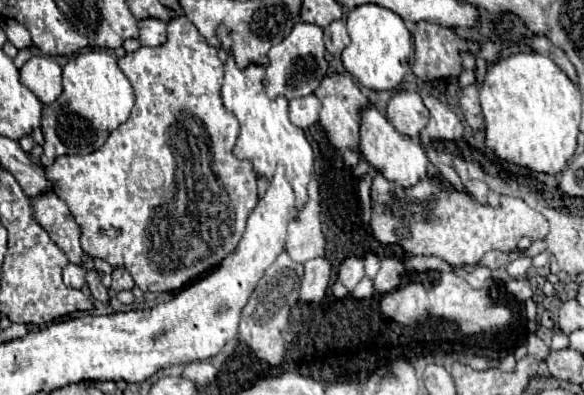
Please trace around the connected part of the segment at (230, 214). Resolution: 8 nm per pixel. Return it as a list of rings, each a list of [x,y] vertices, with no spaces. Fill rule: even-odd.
[[[177,16],[167,24],[167,42],[165,44],[155,46],[155,48],[141,46],[139,50],[127,52],[125,56],[117,58],[117,64],[123,70],[123,74],[129,78],[129,82],[135,90],[135,106],[131,110],[129,120],[125,124],[121,124],[119,128],[115,128],[109,134],[107,142],[99,150],[85,154],[85,156],[59,156],[55,160],[55,164],[51,168],[47,168],[47,176],[49,176],[49,180],[53,180],[53,192],[69,206],[71,214],[81,224],[81,230],[83,230],[81,246],[89,256],[101,258],[101,260],[109,262],[111,266],[125,266],[129,270],[131,278],[135,280],[135,284],[143,292],[179,290],[187,282],[197,278],[199,274],[221,264],[221,260],[229,252],[233,252],[233,248],[237,246],[237,242],[245,230],[247,216],[251,214],[251,210],[257,204],[257,176],[253,176],[253,168],[249,168],[249,164],[245,164],[245,160],[237,160],[233,156],[233,146],[237,142],[239,128],[237,128],[237,118],[229,116],[229,112],[225,110],[223,100],[221,100],[223,62],[217,58],[217,50],[213,46],[205,44],[205,40],[201,40],[201,34],[197,32],[197,28],[193,28],[193,24],[189,24],[189,20],[185,16]]]

